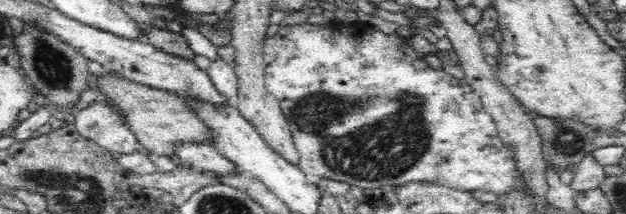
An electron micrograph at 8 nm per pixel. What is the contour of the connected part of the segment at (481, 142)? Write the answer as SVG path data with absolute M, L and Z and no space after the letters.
M307 21L281 27L273 36L265 39L262 48L262 61L265 64L265 81L269 92L278 100L283 114L287 119L292 132L295 148L300 153L300 162L296 164L311 179L329 178L339 180L362 189L389 188L403 186L405 183L437 183L439 186L449 187L455 191L491 190L497 196L499 194L513 194L525 192L523 188L527 182L523 180L521 171L517 171L517 159L515 159L515 147L511 143L505 143L499 136L499 129L495 120L484 109L481 95L464 79L457 80L449 76L443 69L434 70L424 60L423 55L414 54L411 41L408 37L402 37L397 33L385 34L368 25L368 22L355 22L351 26L345 24L315 25Z

